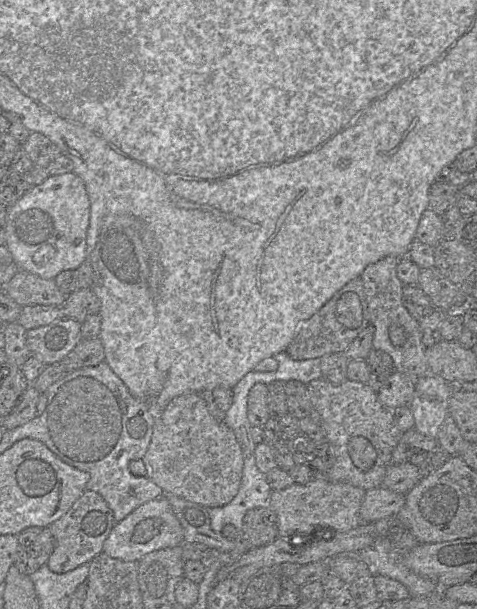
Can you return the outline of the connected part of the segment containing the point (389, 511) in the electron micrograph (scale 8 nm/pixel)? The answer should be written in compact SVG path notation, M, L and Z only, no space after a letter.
M384 486L365 491L359 516L361 522L376 522L395 516L405 503L405 494L397 493Z

